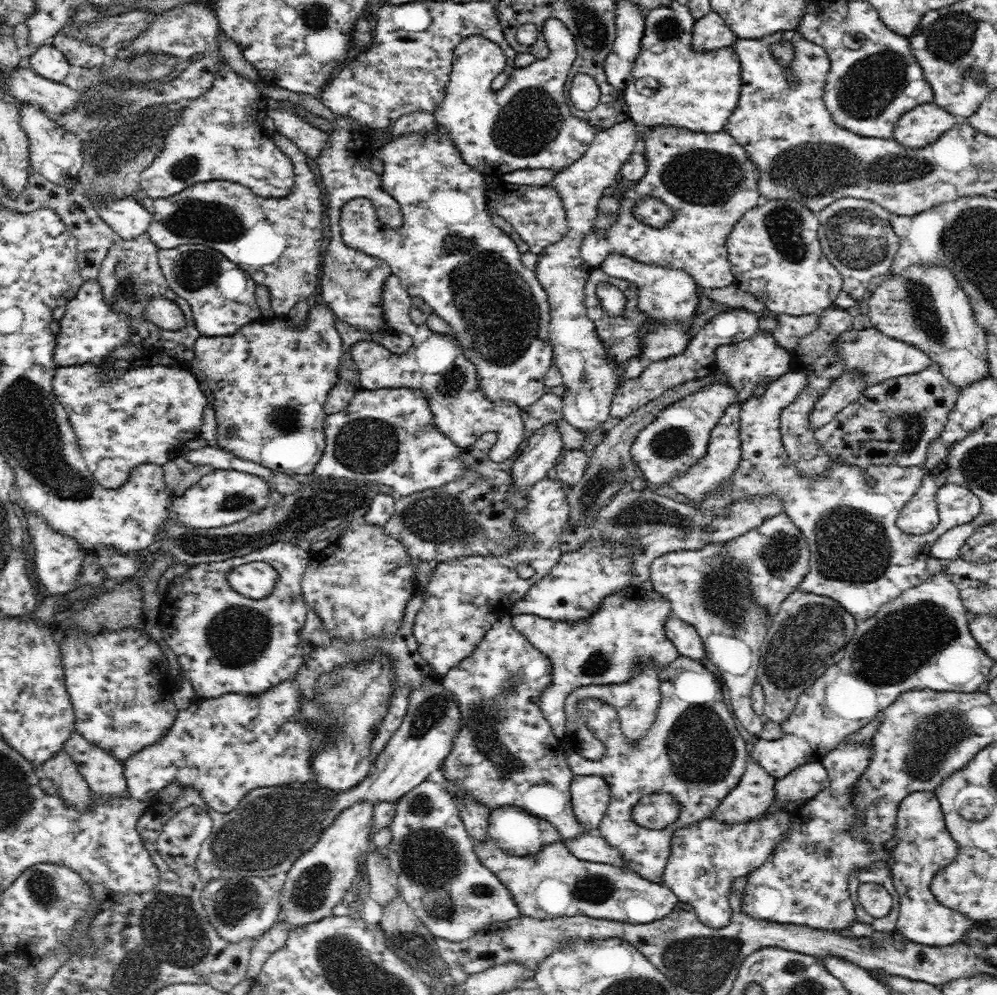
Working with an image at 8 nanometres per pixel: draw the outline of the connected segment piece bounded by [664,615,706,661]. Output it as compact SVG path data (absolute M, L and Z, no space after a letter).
M674 615L666 620L666 637L674 644L680 656L702 661L706 657L702 638L690 623Z

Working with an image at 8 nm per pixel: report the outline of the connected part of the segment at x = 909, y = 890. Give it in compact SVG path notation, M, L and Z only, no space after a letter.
M934 791L914 792L900 803L893 836L898 842L891 850L889 865L901 902L895 930L912 942L931 947L962 940L970 926L978 922L940 904L929 887L937 872L952 863L958 855L958 843L945 825L945 816Z

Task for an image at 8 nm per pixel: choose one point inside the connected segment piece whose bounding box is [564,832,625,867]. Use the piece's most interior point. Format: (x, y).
(592, 847)

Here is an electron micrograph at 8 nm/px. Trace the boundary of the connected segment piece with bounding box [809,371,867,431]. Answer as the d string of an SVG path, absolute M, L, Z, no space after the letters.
M844 371L815 404L810 413L810 428L814 431L826 426L843 408L858 400L866 388L864 375L860 371Z

